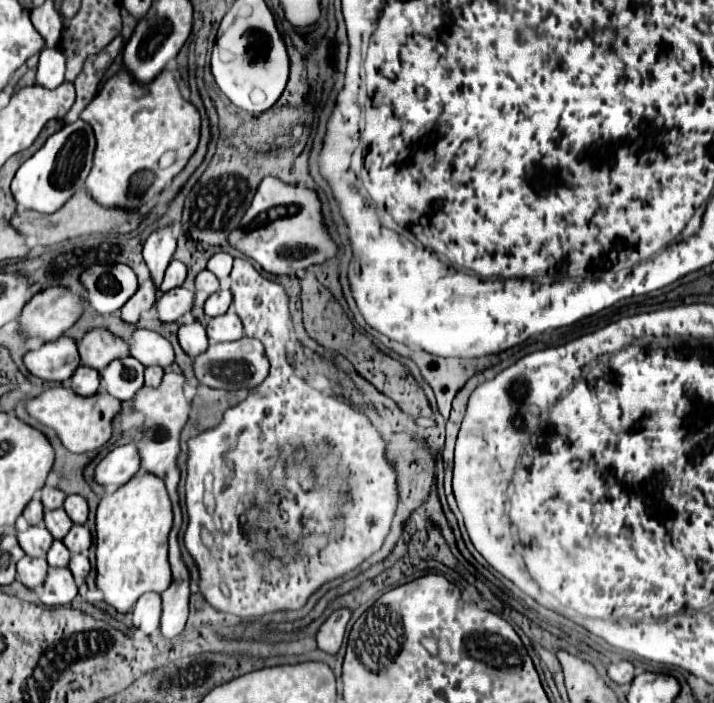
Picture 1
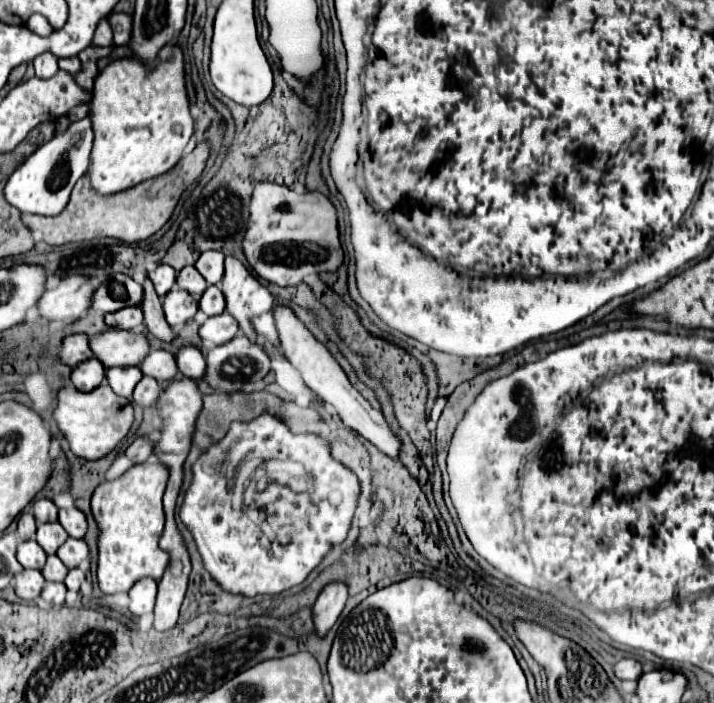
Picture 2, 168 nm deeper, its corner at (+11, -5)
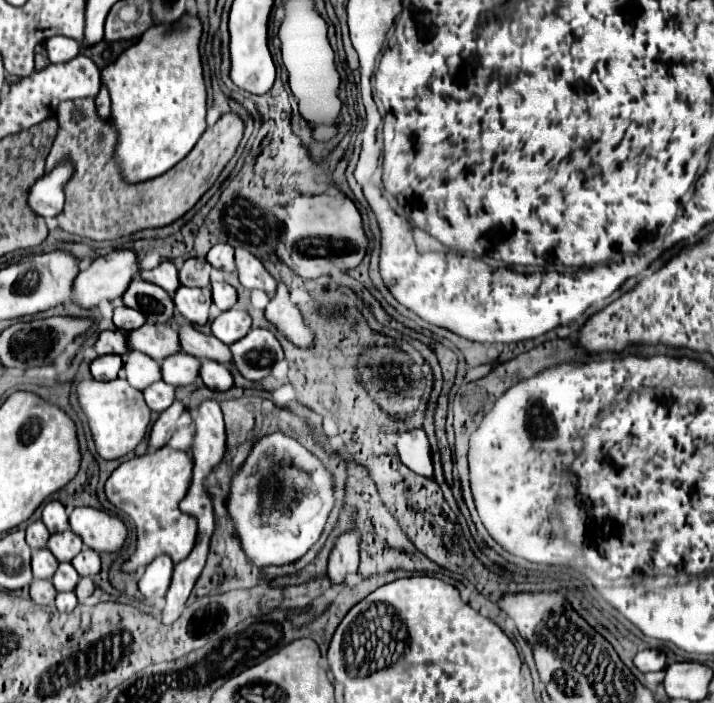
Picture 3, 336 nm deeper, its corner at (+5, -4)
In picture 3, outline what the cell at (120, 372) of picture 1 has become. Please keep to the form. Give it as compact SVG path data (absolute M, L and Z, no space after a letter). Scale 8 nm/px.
M130 352L124 356L124 374L130 386L138 390L144 390L152 382L162 380L160 364L142 352Z

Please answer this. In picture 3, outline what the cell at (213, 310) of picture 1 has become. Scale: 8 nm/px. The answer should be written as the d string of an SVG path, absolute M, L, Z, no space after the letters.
M216 282L216 284L212 284L212 298L214 298L214 304L220 310L230 310L236 304L238 294L236 294L236 290L230 284Z

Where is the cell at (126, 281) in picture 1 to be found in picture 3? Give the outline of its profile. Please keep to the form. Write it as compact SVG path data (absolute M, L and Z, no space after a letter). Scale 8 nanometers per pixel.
M134 280L126 294L124 294L124 304L128 308L134 308L142 312L148 320L156 322L172 322L174 318L174 302L172 298L158 286L146 280Z

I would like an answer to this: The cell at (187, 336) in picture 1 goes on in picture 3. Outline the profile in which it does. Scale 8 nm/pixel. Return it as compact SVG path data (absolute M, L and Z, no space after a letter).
M212 360L202 362L200 376L210 390L218 390L218 392L230 390L232 384L234 384L234 378L232 378L230 370L224 364L218 364L218 362L212 362Z

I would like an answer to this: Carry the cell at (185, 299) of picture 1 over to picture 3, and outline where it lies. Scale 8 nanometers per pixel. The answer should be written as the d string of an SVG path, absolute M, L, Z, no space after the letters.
M180 286L174 296L176 310L184 314L194 324L206 324L208 322L208 310L212 304L212 292L210 288L186 288Z

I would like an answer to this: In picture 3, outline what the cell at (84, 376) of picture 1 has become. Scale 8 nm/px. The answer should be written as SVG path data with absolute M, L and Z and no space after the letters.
M106 354L106 356L98 356L92 366L90 366L90 372L96 380L114 380L118 378L118 372L122 368L122 356L118 354Z

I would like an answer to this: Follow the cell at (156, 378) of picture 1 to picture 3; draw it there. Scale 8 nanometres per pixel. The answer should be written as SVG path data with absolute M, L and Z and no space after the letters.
M154 382L152 386L148 386L144 390L144 398L146 398L146 404L150 406L150 410L154 412L164 412L172 402L174 402L174 386L166 384L166 382Z

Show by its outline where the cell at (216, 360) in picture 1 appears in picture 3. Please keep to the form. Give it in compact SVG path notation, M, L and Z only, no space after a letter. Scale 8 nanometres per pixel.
M252 328L242 340L230 346L234 366L248 380L262 380L270 374L274 362L284 358L282 346L276 336L266 328Z

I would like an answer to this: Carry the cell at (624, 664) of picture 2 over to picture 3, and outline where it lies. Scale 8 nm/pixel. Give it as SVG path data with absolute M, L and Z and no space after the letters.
M642 650L636 654L634 664L642 672L656 672L666 668L666 654L662 650Z

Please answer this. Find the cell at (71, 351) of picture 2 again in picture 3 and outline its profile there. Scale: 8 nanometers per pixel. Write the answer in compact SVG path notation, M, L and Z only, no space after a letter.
M106 330L106 332L100 332L96 344L94 344L94 350L98 354L128 354L130 348L128 348L128 340L126 340L126 334L120 332L120 330Z

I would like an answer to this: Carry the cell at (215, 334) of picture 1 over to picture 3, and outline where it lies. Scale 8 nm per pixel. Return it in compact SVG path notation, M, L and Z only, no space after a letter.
M226 310L212 322L212 334L222 340L224 344L234 344L236 340L244 338L250 330L252 318L244 310Z

